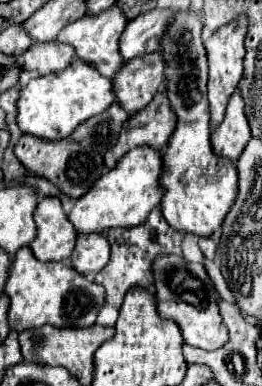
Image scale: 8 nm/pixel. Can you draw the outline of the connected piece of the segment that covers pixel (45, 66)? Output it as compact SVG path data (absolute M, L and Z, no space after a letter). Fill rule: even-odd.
M33 43L21 57L23 71L35 71L39 75L49 75L61 71L75 57L71 45L61 43Z

